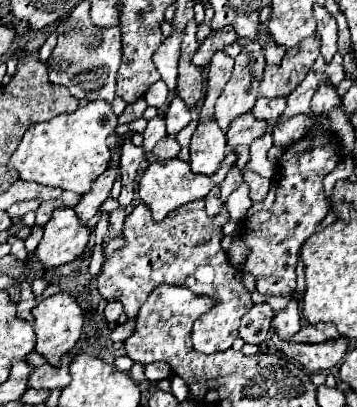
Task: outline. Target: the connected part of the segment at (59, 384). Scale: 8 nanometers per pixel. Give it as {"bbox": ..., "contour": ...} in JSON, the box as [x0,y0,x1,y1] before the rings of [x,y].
{"bbox":[28,353,72,389],"contour":[[[68,353],[68,357],[64,359],[64,365],[58,369],[54,369],[48,363],[34,369],[32,379],[28,379],[28,387],[32,387],[32,389],[64,389],[70,383],[70,373],[68,373],[70,361],[72,361],[72,355]]]}

